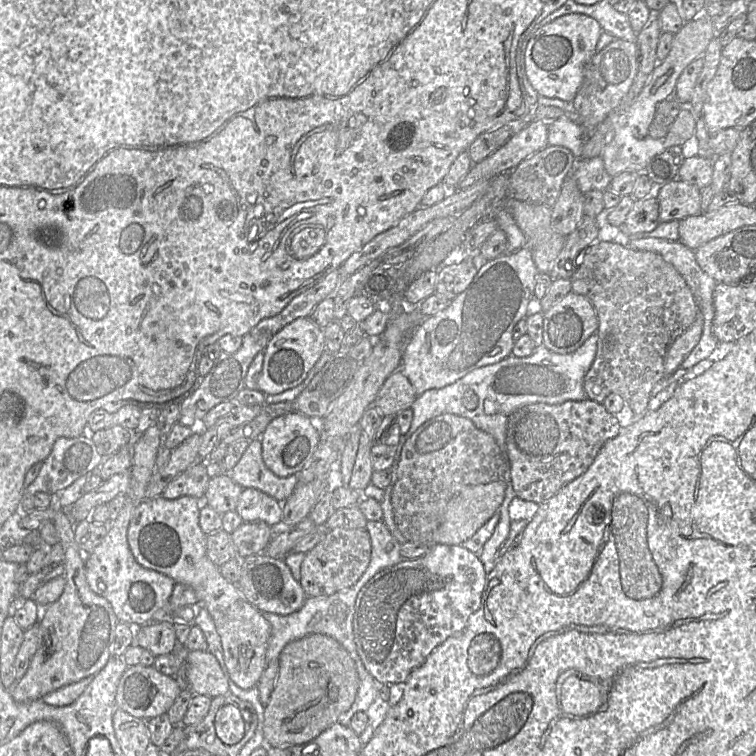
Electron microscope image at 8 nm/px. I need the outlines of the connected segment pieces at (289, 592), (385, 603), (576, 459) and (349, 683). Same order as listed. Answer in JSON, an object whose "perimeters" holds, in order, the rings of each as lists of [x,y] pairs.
{"perimeters":[[[[263,553],[241,559],[241,575],[237,586],[261,612],[291,614],[300,609],[307,598],[300,582],[294,579],[283,559],[272,558]]],[[[434,545],[424,556],[416,559],[402,560],[401,562],[386,567],[377,572],[358,592],[354,615],[352,620],[353,638],[357,652],[366,668],[366,670],[382,684],[395,684],[406,682],[407,678],[413,670],[420,667],[431,653],[431,651],[439,644],[443,643],[449,637],[461,633],[466,627],[469,617],[474,614],[481,604],[481,599],[486,582],[486,572],[482,562],[478,557],[478,553],[473,553],[461,545]]],[[[590,399],[568,400],[560,404],[524,405],[508,415],[505,449],[510,463],[510,479],[515,497],[541,504],[563,486],[583,474],[593,463],[602,446],[621,430],[616,417],[601,403]]],[[[315,633],[289,642],[280,653],[275,687],[264,706],[266,747],[286,748],[315,739],[352,706],[358,687],[355,662],[335,639]]]]}

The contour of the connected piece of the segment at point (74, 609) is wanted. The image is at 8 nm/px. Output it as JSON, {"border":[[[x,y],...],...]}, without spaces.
{"border":[[[61,510],[57,511],[52,523],[58,534],[64,550],[64,573],[65,586],[58,600],[46,608],[40,614],[40,642],[37,652],[32,658],[25,675],[8,689],[16,702],[27,703],[42,699],[48,693],[56,691],[64,686],[79,682],[86,677],[96,675],[110,660],[110,646],[115,637],[115,628],[119,622],[109,602],[94,593],[86,579],[85,558],[75,541],[74,528],[77,523],[71,522]]]}

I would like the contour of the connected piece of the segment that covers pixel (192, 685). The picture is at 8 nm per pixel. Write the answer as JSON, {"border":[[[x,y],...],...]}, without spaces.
{"border":[[[208,650],[187,652],[185,679],[187,687],[194,695],[200,694],[214,698],[230,691],[228,679],[221,665]]]}

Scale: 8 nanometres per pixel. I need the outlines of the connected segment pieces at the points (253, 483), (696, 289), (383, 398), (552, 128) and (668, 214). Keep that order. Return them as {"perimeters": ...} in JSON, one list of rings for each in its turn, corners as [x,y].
{"perimeters":[[[[260,439],[249,442],[229,475],[242,488],[258,489],[280,502],[285,501],[298,484],[297,475],[279,477],[267,468]]],[[[661,238],[631,239],[629,247],[635,250],[660,254],[672,264],[689,286],[702,316],[703,323],[711,323],[714,317],[713,287],[717,282],[698,265],[695,251],[680,241]]],[[[396,370],[383,383],[373,406],[382,416],[396,415],[411,408],[416,397],[409,379],[400,370]]],[[[562,115],[548,123],[548,145],[562,146],[569,149],[576,159],[581,158],[582,146],[585,141],[585,132],[582,125],[571,121]]],[[[679,178],[656,186],[655,196],[659,203],[660,222],[681,221],[702,212],[700,189]]]]}

